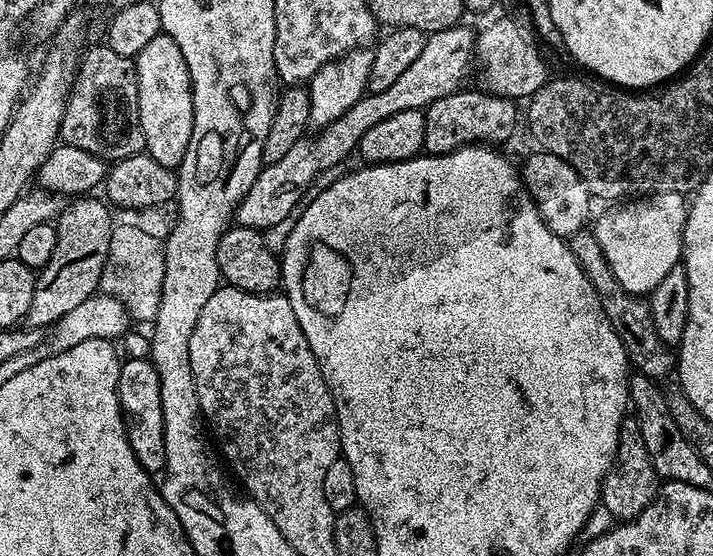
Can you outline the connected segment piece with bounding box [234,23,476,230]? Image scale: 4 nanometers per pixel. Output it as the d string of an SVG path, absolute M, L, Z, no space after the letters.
M459 23L453 28L431 33L425 39L422 54L418 54L418 59L389 88L381 92L368 92L361 100L354 102L354 106L350 106L342 118L312 134L316 136L309 135L300 140L283 158L278 158L278 162L264 164L236 208L235 223L242 228L257 230L278 226L282 218L292 216L297 211L319 176L330 170L330 166L344 164L347 156L359 149L362 134L366 134L370 126L382 122L382 118L390 118L390 114L402 114L402 110L426 109L438 102L438 98L461 91L465 87L464 79L468 71L474 68L476 55L476 32L464 27L463 23Z

